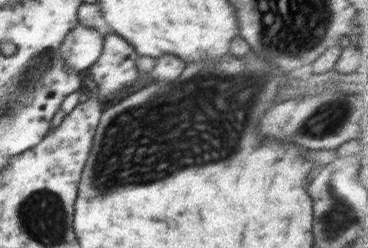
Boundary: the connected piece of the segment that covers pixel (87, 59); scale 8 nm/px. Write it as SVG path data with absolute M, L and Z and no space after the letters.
M77 23L60 46L61 57L68 68L82 71L95 64L104 48L105 34L95 27Z

